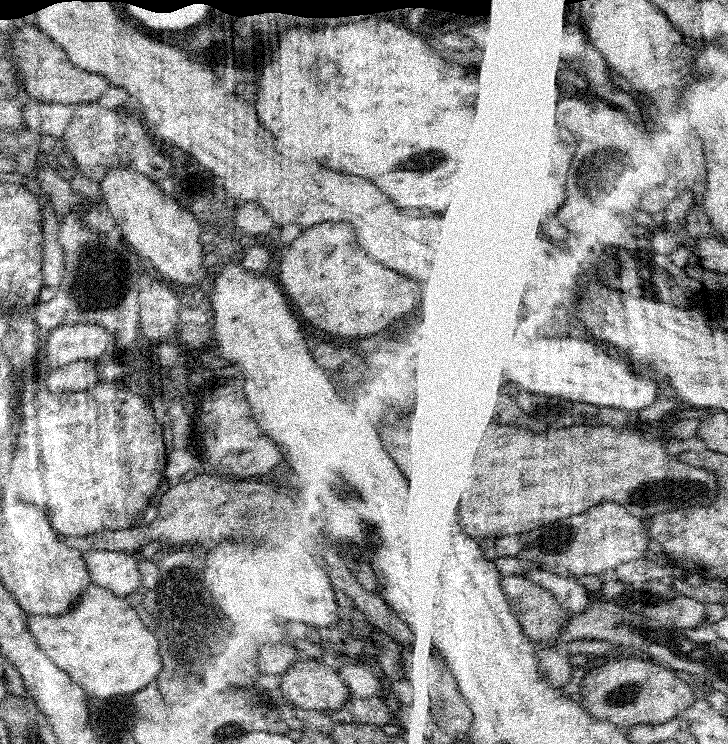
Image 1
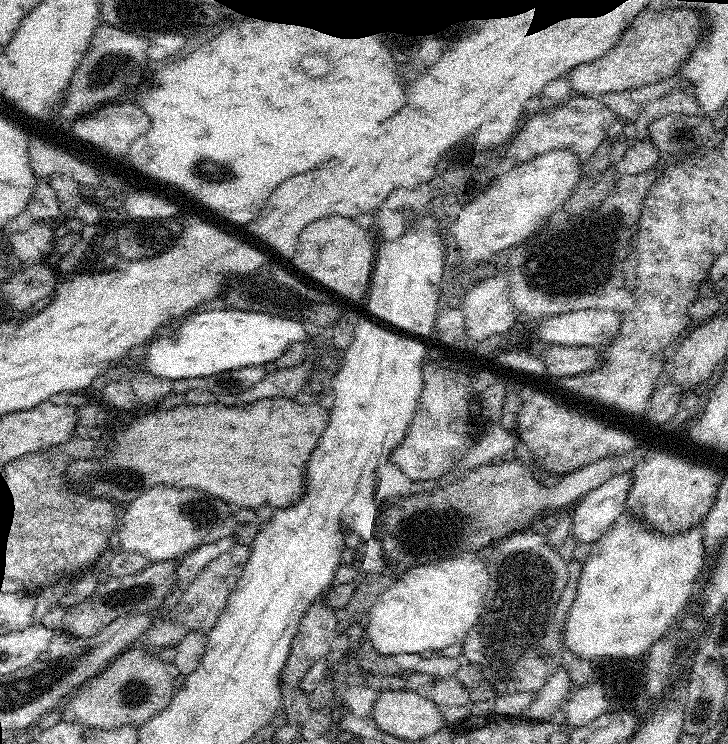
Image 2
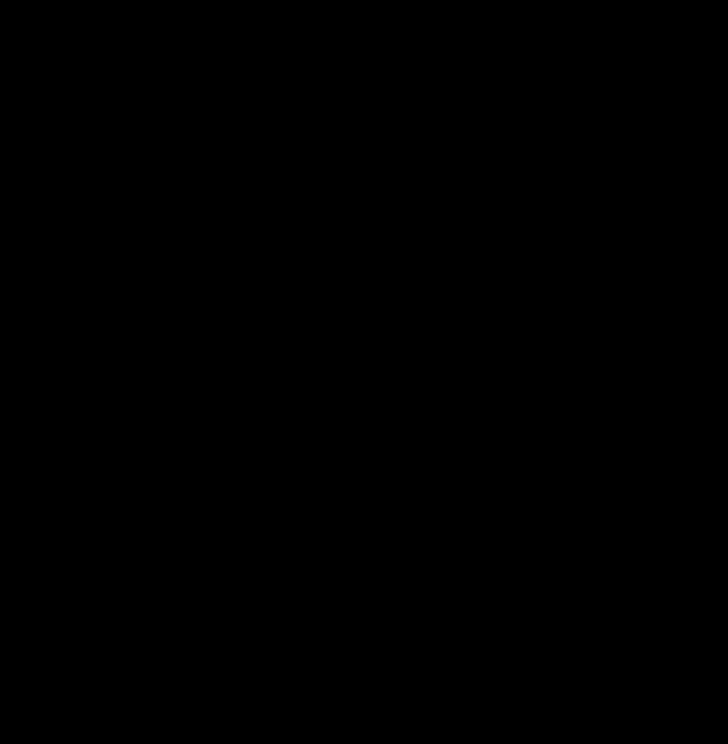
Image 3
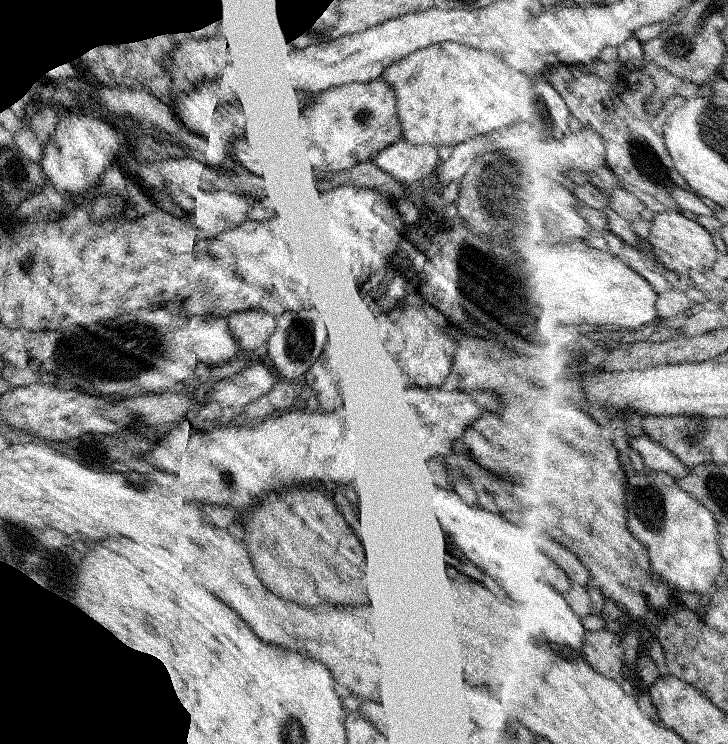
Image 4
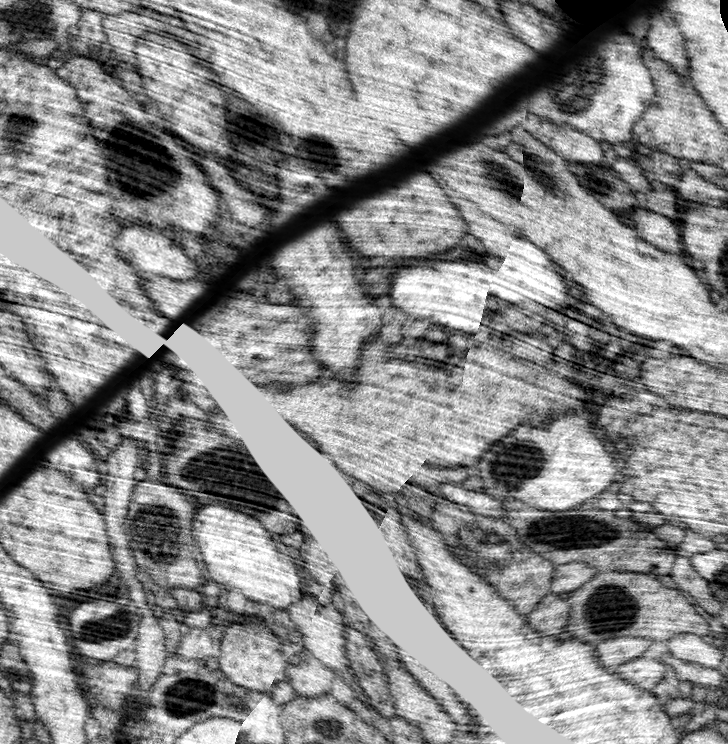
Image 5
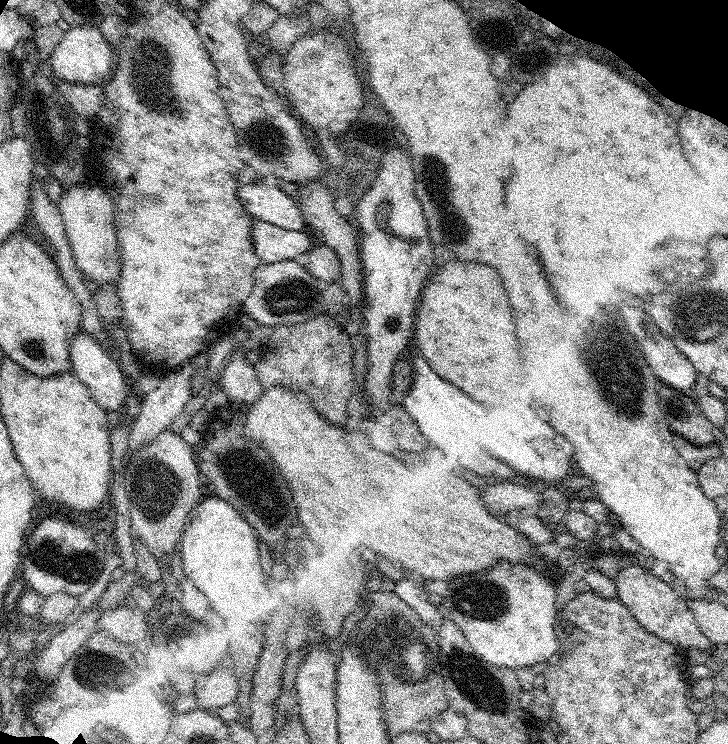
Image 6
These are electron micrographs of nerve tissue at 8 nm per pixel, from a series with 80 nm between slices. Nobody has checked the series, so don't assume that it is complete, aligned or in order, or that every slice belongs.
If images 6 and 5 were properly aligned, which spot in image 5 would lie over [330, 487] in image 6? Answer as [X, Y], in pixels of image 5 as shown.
[336, 418]

